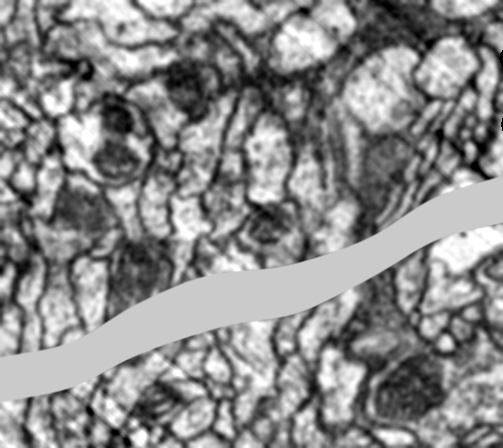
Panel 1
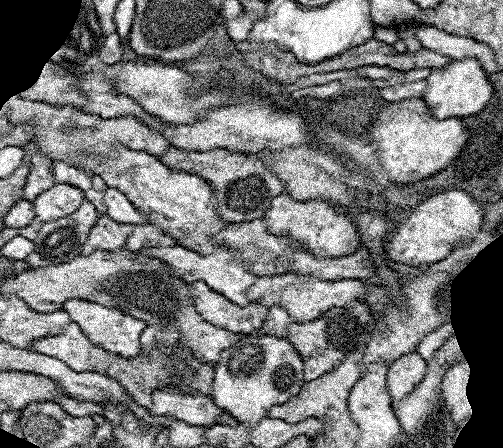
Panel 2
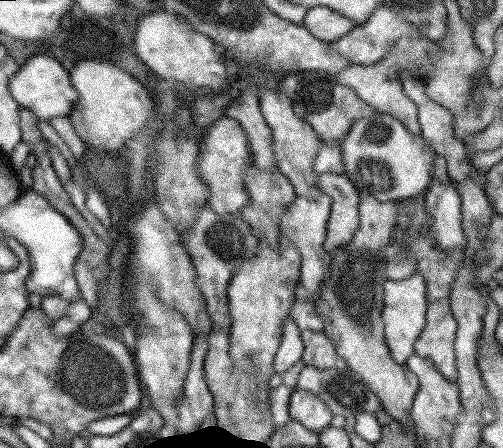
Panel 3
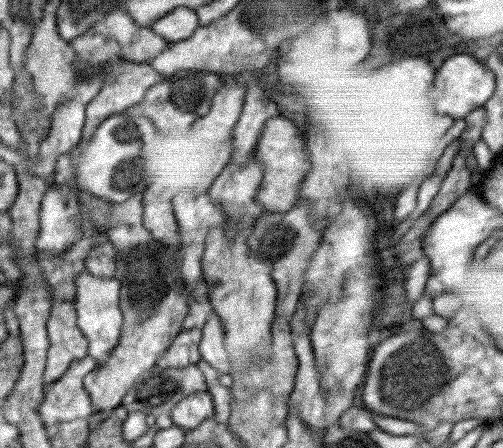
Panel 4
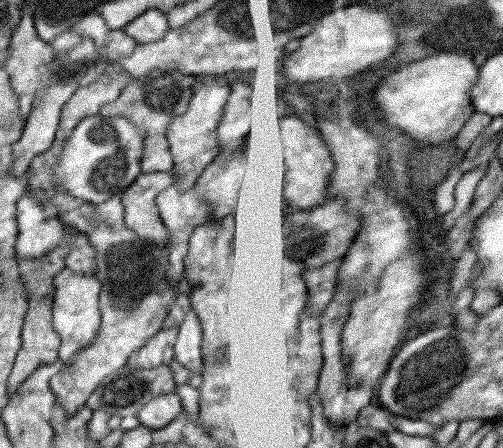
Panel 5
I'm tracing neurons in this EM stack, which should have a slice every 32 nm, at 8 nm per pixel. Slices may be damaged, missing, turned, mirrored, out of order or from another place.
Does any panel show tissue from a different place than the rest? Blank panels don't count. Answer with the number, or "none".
none

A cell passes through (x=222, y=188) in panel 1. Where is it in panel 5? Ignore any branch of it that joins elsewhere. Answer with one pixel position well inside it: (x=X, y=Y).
(x=220, y=185)

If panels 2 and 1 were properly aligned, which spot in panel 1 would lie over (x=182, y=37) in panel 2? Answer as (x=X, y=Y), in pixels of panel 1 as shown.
(x=398, y=375)

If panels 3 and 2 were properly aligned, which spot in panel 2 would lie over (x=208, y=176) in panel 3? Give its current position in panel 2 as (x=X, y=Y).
(x=313, y=203)

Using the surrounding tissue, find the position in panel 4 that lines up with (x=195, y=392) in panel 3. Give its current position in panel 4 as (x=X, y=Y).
(x=307, y=392)

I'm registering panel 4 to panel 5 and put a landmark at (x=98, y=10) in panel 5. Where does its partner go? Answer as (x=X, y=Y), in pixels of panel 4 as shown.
(x=123, y=9)

